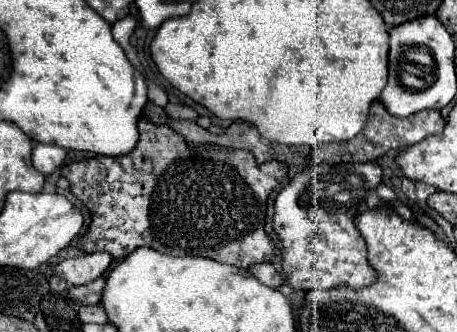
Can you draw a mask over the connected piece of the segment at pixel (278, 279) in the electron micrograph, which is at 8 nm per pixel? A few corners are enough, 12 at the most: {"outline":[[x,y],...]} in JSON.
{"outline":[[253,264],[249,272],[269,288],[279,288],[283,276],[273,264]]}

